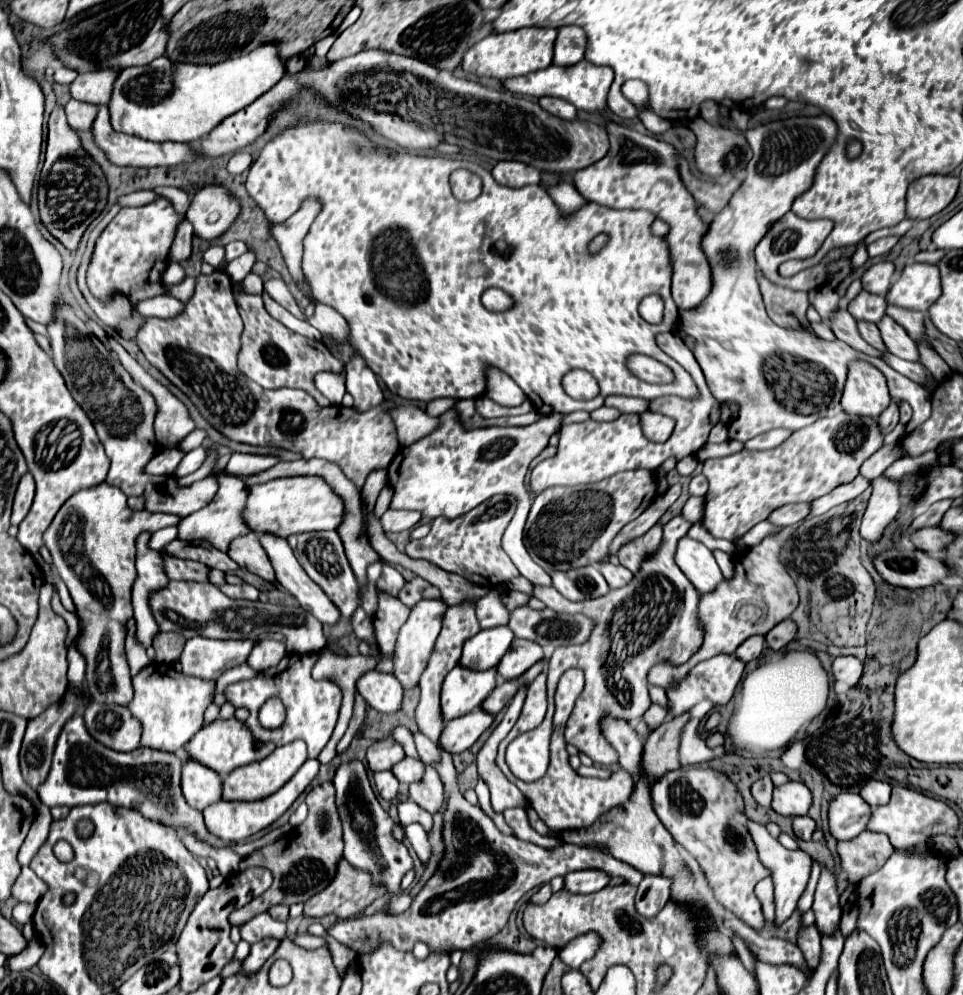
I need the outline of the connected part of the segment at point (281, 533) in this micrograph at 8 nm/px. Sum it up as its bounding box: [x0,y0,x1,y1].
[242,477,344,539]

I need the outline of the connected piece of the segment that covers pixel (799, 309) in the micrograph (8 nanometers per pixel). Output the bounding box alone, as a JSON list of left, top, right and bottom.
[758,269,808,329]

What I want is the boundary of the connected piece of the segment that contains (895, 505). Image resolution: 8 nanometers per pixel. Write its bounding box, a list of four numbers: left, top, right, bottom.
[860,477,902,541]

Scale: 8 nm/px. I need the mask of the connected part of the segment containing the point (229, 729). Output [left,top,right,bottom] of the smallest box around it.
[186,719,276,777]

